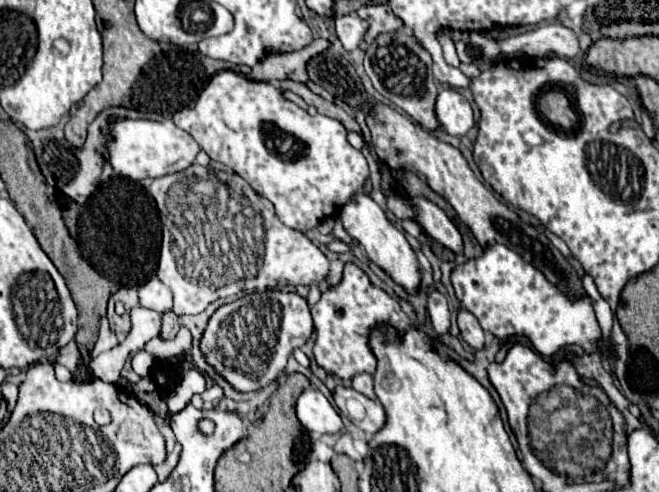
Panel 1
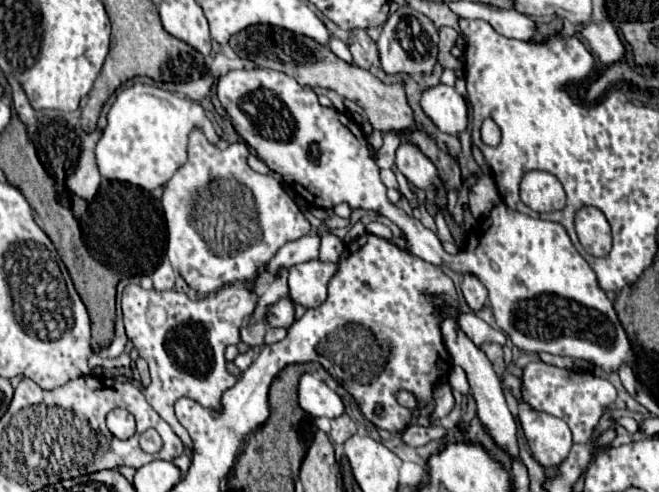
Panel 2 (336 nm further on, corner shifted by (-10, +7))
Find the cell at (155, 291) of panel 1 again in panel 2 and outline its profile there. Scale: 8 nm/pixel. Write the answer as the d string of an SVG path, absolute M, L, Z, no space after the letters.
M165 260L155 272L153 272L153 288L155 290L171 290L175 286L175 270Z

